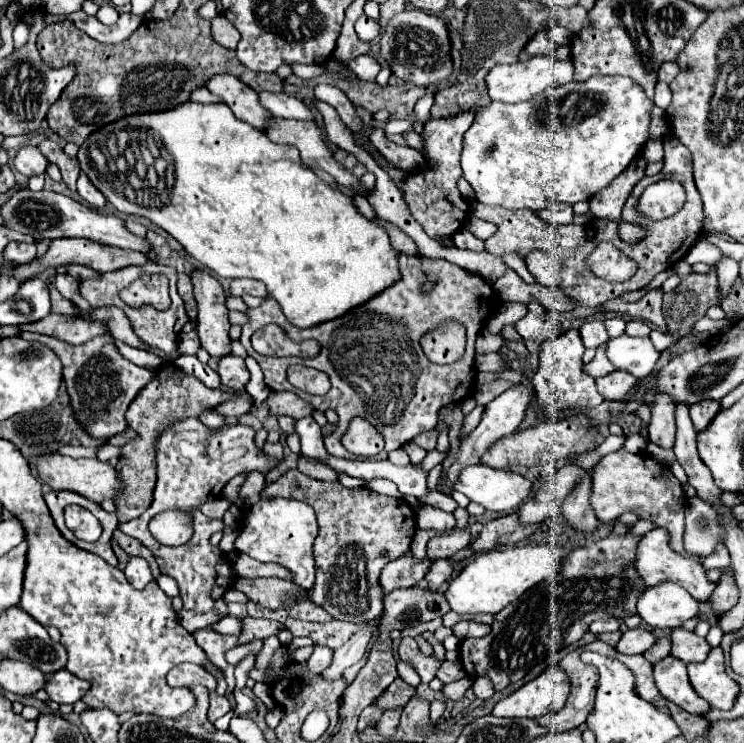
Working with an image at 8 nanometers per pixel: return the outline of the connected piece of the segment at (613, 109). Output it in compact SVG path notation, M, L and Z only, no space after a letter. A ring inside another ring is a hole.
M601 75L547 89L523 103L493 101L475 113L475 121L465 133L461 155L463 177L475 189L477 201L505 209L541 211L557 201L571 205L587 201L621 175L631 165L631 159L641 155L649 141L653 107L653 99L633 79Z

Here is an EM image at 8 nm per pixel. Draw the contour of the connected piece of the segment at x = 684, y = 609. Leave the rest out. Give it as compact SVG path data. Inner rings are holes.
M675 583L645 587L637 601L637 613L653 629L675 629L699 613L699 603Z

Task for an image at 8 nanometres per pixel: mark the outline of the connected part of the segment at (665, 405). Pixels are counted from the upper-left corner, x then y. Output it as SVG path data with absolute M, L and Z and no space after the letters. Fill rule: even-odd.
M657 393L649 409L651 409L651 421L647 425L649 441L663 449L671 449L675 443L675 415L673 415L675 403L667 393Z

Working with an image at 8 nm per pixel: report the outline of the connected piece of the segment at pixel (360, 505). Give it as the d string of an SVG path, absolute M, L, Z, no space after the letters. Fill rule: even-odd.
M289 469L283 473L275 483L267 485L261 497L285 497L285 499L297 499L305 501L315 509L317 523L319 523L319 535L313 543L313 555L317 565L317 579L311 589L313 603L321 605L333 619L341 621L353 621L361 623L371 617L377 617L383 611L383 593L379 587L379 573L391 559L397 559L411 551L411 541L415 535L415 511L413 507L397 497L379 495L365 487L347 489L337 481L319 481L309 475L303 475L297 469Z

